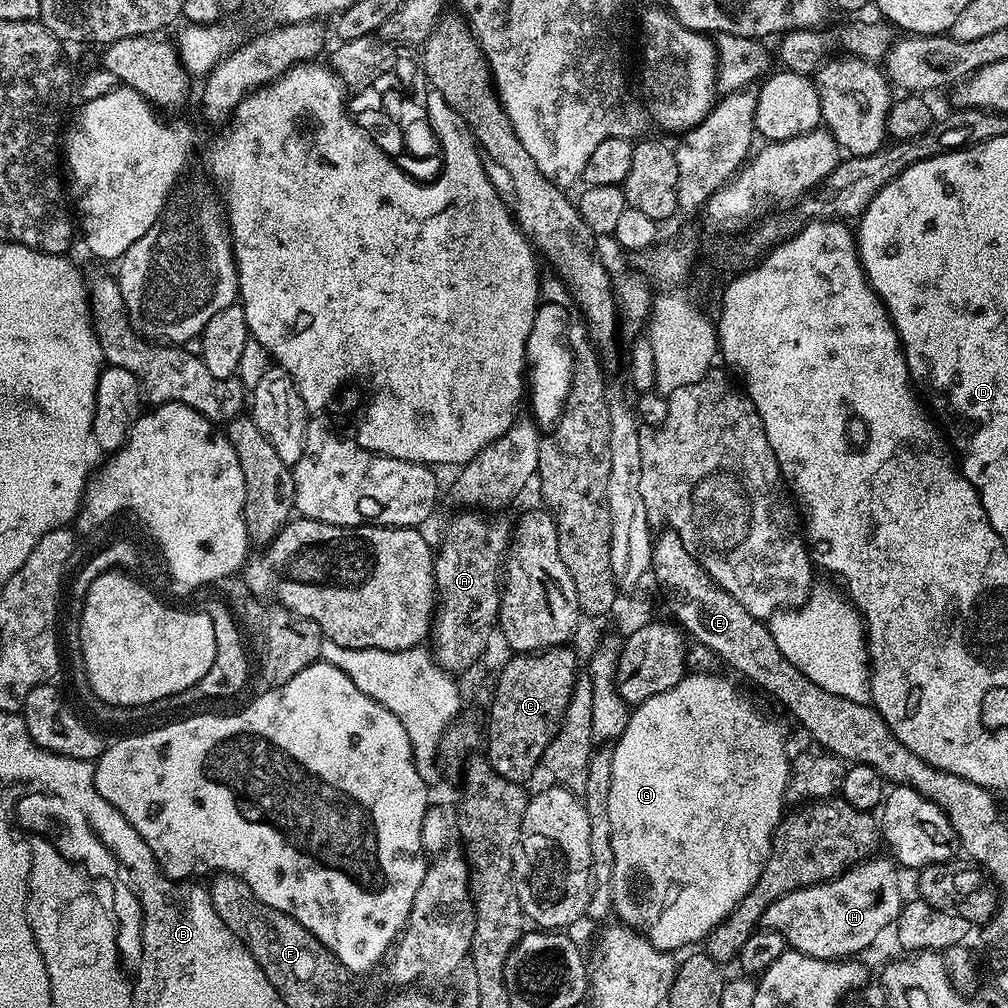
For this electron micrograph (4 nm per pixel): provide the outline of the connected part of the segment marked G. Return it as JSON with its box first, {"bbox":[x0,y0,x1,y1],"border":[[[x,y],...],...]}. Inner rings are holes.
{"bbox":[609,670,790,951],"border":[[[700,670],[695,673],[697,676],[691,674],[685,675],[682,680],[672,688],[666,690],[664,693],[654,694],[653,697],[646,698],[641,704],[635,705],[631,709],[628,725],[620,739],[615,741],[614,747],[611,749],[612,755],[612,777],[610,778],[609,790],[609,816],[610,816],[610,834],[612,835],[612,852],[614,854],[613,862],[613,877],[610,878],[612,907],[611,911],[614,913],[615,919],[619,923],[629,927],[640,930],[641,935],[647,937],[654,947],[660,951],[677,951],[676,948],[692,944],[700,941],[700,943],[707,939],[709,933],[712,932],[714,926],[718,926],[727,916],[730,915],[738,906],[738,902],[742,902],[742,898],[746,898],[746,894],[750,894],[750,890],[758,882],[758,878],[764,869],[764,863],[767,862],[769,854],[772,852],[772,837],[776,835],[776,826],[782,819],[782,813],[785,811],[786,797],[788,794],[788,773],[790,771],[790,752],[788,756],[788,748],[784,745],[784,728],[772,716],[764,716],[764,712],[747,696],[744,692],[739,692],[730,681],[724,676],[708,676],[707,671]]]}

